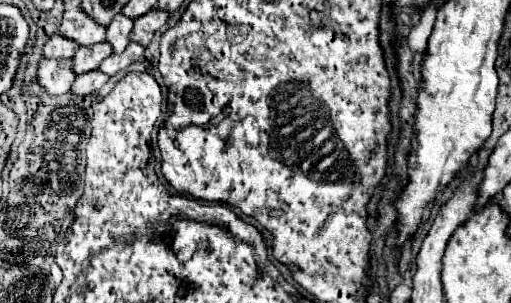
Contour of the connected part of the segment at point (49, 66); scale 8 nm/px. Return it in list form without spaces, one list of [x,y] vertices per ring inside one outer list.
[[[40,60],[36,82],[44,92],[52,96],[62,96],[70,90],[76,74],[70,70],[72,60]]]

